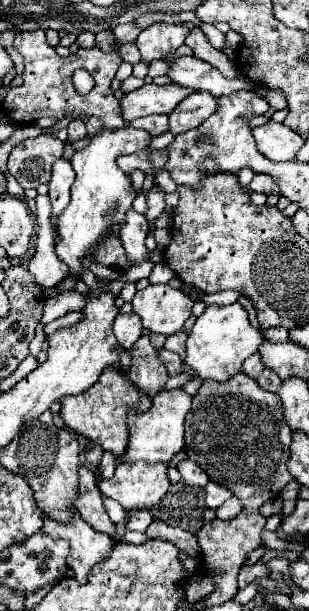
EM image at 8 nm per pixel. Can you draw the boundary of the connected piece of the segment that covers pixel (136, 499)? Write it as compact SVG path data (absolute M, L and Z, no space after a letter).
M118 463L114 477L98 481L98 489L128 511L148 509L158 505L170 487L166 469L166 463Z

